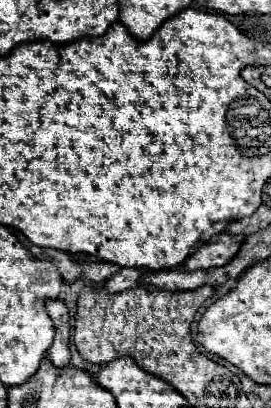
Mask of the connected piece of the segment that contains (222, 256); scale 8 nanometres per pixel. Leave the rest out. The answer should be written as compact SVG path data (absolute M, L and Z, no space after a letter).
M233 233L215 235L211 241L201 245L185 261L185 269L197 271L197 269L211 269L211 267L227 265L235 257L235 253L239 251L243 241L245 241L245 235L233 235Z

